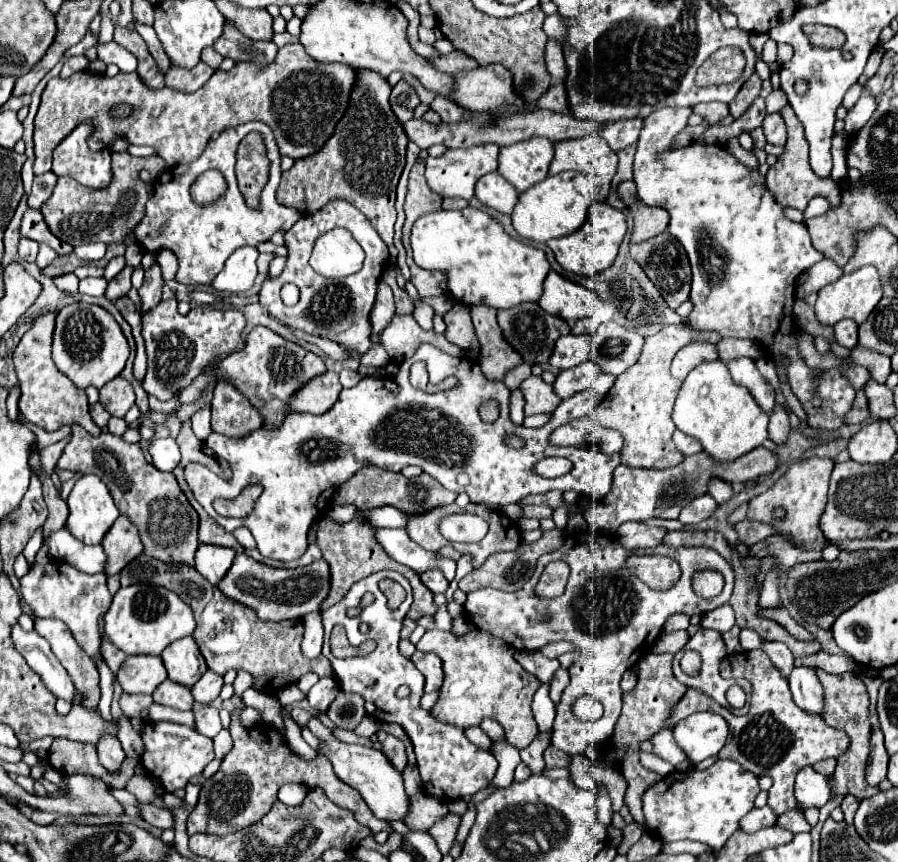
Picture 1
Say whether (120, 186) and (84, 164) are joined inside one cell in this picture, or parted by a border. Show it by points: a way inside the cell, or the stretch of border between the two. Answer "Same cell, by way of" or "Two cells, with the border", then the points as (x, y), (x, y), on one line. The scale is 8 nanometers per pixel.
Two cells, with the border (58, 177), (68, 176), (68, 178), (76, 179), (76, 182), (91, 189), (106, 189), (111, 184), (113, 178), (112, 152)

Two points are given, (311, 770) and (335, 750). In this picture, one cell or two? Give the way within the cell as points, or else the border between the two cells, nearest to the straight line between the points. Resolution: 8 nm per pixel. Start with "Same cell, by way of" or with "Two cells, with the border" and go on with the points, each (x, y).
Two cells, with the border (322, 754), (325, 754), (327, 759), (331, 761), (337, 777), (343, 783), (359, 791), (369, 809), (379, 818)

